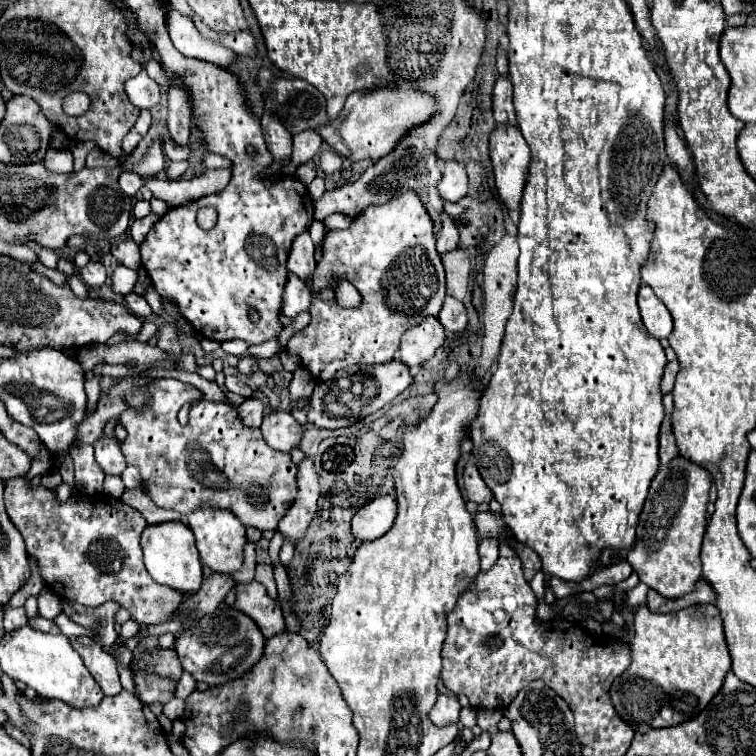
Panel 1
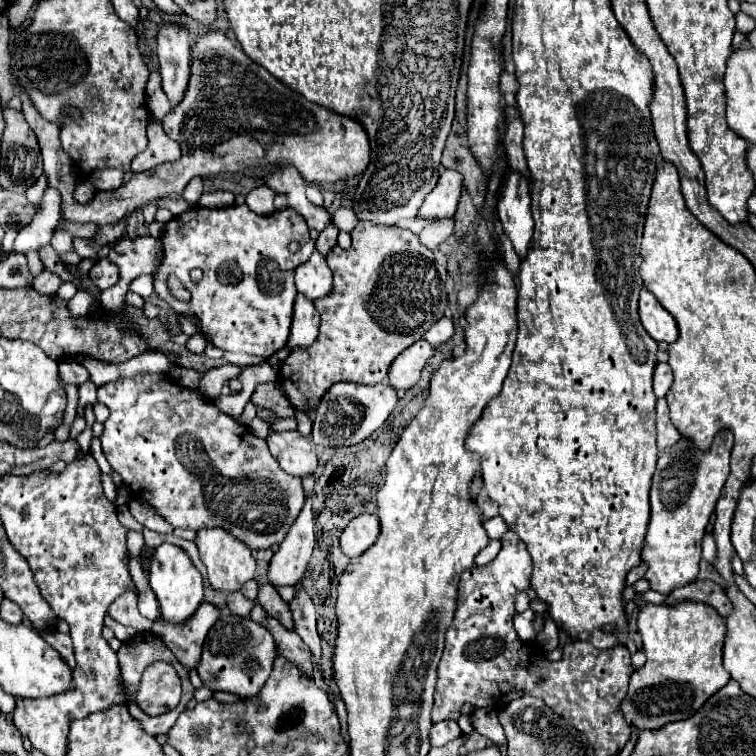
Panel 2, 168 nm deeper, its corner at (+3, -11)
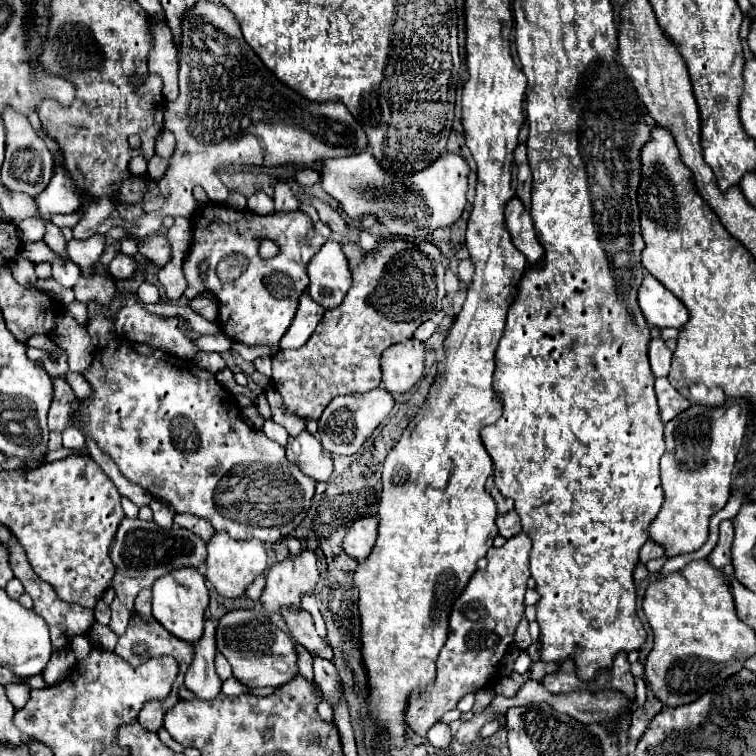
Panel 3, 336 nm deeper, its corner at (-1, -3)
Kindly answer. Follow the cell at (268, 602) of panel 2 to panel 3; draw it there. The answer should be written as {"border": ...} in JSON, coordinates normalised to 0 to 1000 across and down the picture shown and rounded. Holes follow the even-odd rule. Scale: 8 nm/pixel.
{"border":[[[377,804],[374,817],[382,828],[382,836],[385,836],[388,847],[396,849],[409,865],[440,873],[440,860],[438,860],[433,847],[419,841],[417,828],[414,828],[414,817],[411,817],[409,810],[390,810],[385,804]]]}

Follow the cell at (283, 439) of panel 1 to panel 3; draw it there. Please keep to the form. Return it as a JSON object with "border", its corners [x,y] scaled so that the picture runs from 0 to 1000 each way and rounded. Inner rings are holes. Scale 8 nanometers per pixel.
{"border":[[[406,569],[398,571],[393,579],[382,579],[380,606],[401,627],[411,630],[417,638],[435,635],[435,630],[440,624],[438,601],[430,598],[425,585],[419,585],[419,579],[411,577]]]}

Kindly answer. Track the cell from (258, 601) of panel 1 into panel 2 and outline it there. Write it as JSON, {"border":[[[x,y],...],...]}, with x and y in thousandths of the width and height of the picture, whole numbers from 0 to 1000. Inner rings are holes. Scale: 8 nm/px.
{"border":[[[353,812],[353,817],[351,817],[351,825],[348,825],[348,828],[358,836],[358,841],[361,841],[364,852],[366,852],[369,865],[377,868],[380,873],[388,873],[390,878],[396,878],[398,886],[401,886],[406,894],[414,894],[414,884],[411,884],[411,876],[409,876],[409,865],[411,865],[411,862],[409,862],[409,857],[401,852],[401,847],[396,844],[396,839],[388,836],[388,833],[380,833],[366,817],[361,817],[361,815],[356,815],[356,812]]]}

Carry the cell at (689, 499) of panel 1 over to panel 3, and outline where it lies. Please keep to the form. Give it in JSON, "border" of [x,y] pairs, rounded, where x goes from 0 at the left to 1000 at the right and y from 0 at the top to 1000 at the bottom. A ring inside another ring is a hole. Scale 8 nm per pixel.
{"border":[[[959,529],[959,534],[948,540],[917,534],[880,561],[882,598],[874,606],[874,638],[880,648],[880,664],[861,693],[861,714],[877,720],[882,735],[917,730],[933,720],[938,709],[938,685],[951,677],[964,661],[967,630],[983,587],[983,577],[988,571],[988,556],[991,553],[985,550],[985,540],[978,529]]]}

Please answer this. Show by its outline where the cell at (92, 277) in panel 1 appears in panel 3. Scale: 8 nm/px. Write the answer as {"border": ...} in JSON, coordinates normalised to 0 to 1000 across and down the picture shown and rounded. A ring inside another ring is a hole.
{"border":[[[155,336],[152,344],[144,352],[144,360],[155,368],[155,370],[171,370],[179,360],[184,357],[184,349],[176,339],[165,339],[165,336]]]}

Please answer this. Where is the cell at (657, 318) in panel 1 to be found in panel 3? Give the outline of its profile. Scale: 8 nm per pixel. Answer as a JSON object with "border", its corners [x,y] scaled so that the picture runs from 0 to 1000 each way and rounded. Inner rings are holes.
{"border":[[[861,362],[851,368],[845,381],[845,407],[856,426],[869,434],[903,434],[911,421],[906,402]]]}

